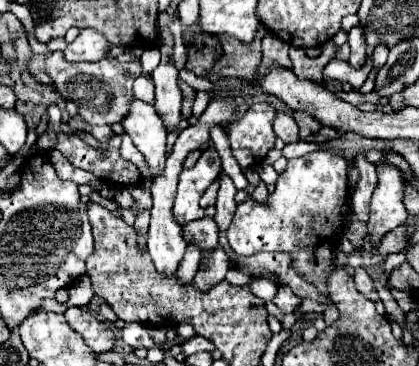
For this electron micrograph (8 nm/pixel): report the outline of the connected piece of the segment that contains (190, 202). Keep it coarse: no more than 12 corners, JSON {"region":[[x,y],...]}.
{"region":[[206,148],[184,168],[172,214],[180,226],[212,218],[214,208],[198,206],[216,180],[220,154]]}

